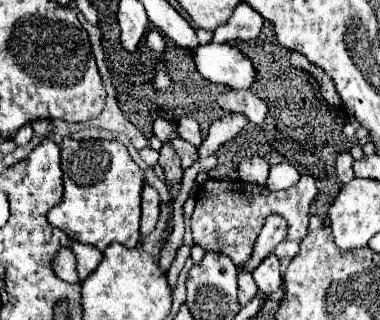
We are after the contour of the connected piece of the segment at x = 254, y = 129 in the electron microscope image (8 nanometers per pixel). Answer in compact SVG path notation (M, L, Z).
M265 23L261 33L255 39L235 41L233 45L237 45L243 51L243 55L251 59L257 71L251 91L267 103L269 113L263 125L247 123L231 141L219 147L217 151L219 161L215 169L209 171L209 177L235 179L239 161L253 155L263 157L269 165L289 163L301 175L313 175L313 179L317 179L317 197L311 203L311 215L317 215L323 221L327 221L329 203L333 203L333 197L341 189L341 183L335 175L335 159L339 153L351 151L351 147L357 145L357 141L351 141L343 135L343 125L347 119L345 109L329 105L321 97L319 83L315 81L315 77L291 65L289 61L291 51L287 51L285 47L279 47L271 23Z

